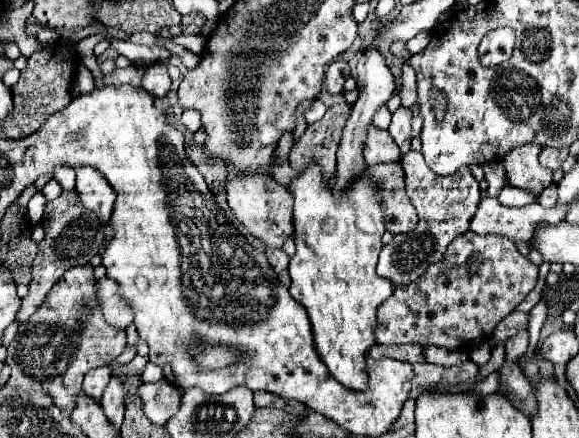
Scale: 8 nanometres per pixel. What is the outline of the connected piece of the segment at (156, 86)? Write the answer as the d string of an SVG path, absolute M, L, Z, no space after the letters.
M162 64L148 66L146 76L142 80L142 88L148 94L152 94L154 98L164 98L170 92L170 88L172 88L172 80L170 80L166 68Z

